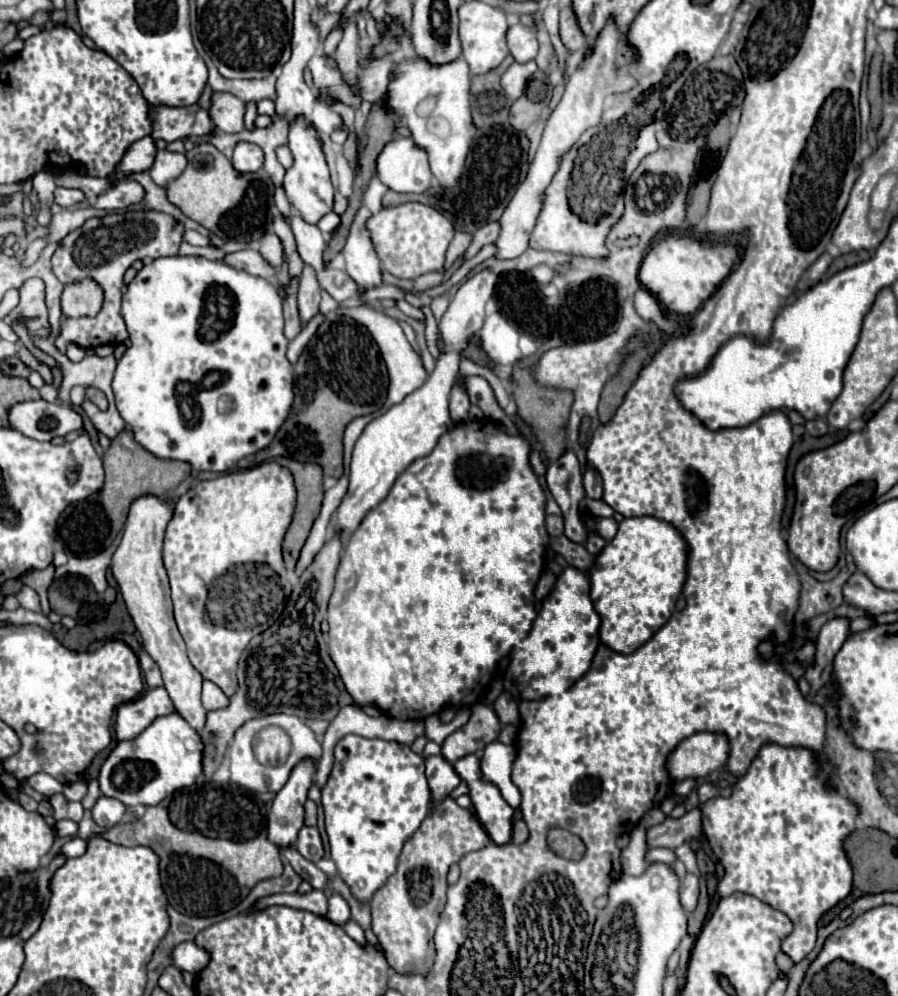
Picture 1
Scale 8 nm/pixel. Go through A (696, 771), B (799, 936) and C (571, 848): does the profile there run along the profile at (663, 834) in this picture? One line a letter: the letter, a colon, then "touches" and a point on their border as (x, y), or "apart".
A: apart
B: touches (700, 819)
C: apart

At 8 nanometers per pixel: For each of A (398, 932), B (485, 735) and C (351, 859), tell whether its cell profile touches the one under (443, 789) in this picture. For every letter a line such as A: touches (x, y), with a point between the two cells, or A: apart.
A: touches (440, 799)
B: touches (446, 759)
C: touches (427, 782)

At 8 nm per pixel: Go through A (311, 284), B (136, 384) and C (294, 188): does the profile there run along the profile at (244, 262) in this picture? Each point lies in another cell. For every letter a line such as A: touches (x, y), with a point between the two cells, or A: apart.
A: apart
B: touches (247, 272)
C: apart

